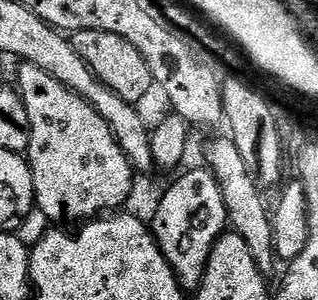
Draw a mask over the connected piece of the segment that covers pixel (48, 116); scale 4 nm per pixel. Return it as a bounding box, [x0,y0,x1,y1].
[16,63,136,226]

